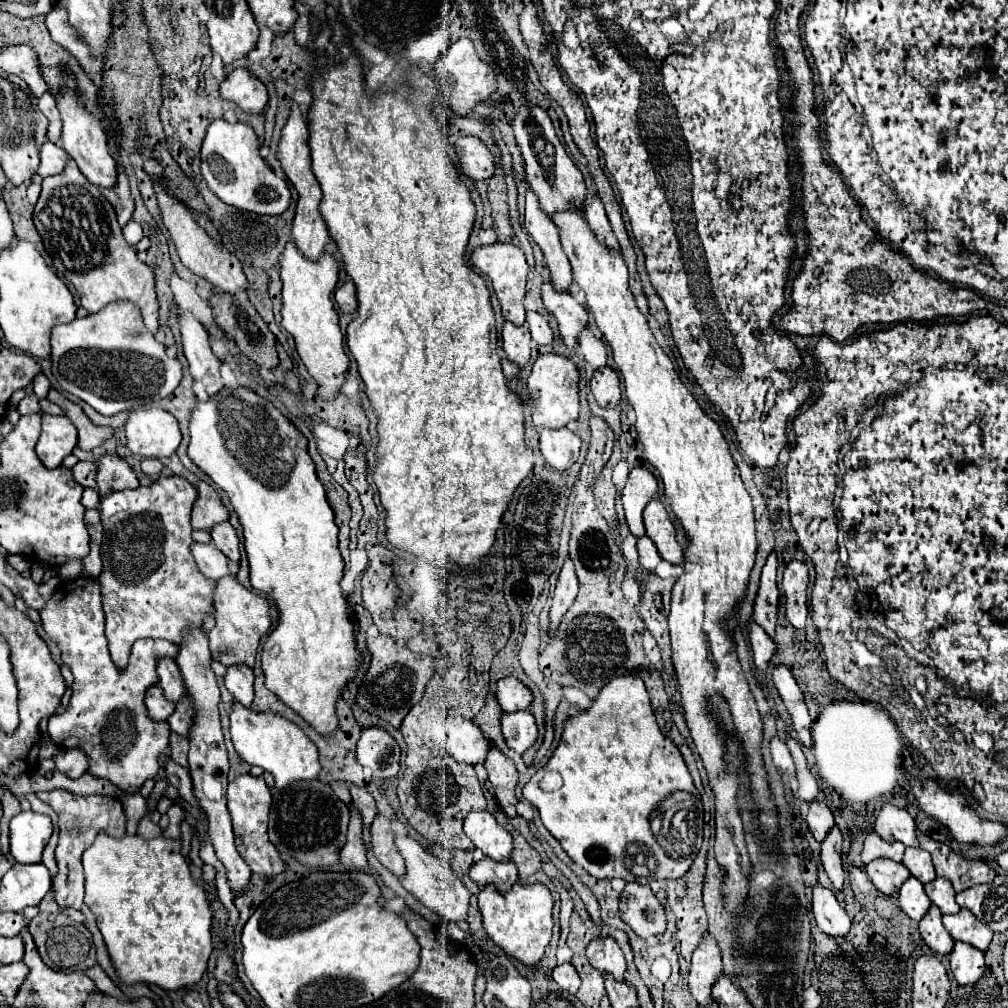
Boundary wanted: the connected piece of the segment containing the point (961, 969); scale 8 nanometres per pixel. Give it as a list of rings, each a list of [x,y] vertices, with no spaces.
[[[956,942],[950,954],[950,970],[960,986],[970,986],[980,980],[986,970],[984,952],[966,942]]]

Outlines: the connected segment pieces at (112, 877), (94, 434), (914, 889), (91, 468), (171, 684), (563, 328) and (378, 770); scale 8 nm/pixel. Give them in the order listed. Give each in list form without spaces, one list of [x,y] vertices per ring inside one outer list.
[[[98,834],[96,842],[84,852],[84,902],[96,916],[108,956],[124,984],[144,982],[156,984],[162,990],[180,990],[196,984],[208,968],[208,958],[212,954],[212,914],[206,902],[206,892],[192,878],[188,862],[180,850],[180,840],[164,836],[144,840],[140,836],[112,838],[108,834]]]
[[[50,388],[50,392],[48,392],[46,398],[48,398],[50,402],[58,404],[58,406],[66,412],[66,416],[72,420],[72,424],[74,424],[76,430],[78,430],[78,446],[80,446],[82,450],[92,450],[92,448],[100,446],[106,438],[110,438],[110,436],[114,434],[112,428],[96,426],[96,424],[84,414],[84,410],[82,410],[78,404],[70,402],[68,398],[64,398],[58,390]]]
[[[908,878],[900,888],[900,908],[912,918],[922,920],[922,916],[930,910],[932,902],[924,892],[924,884],[916,878]]]
[[[78,462],[74,468],[74,478],[84,488],[96,488],[96,464],[94,462]]]
[[[160,658],[158,676],[160,676],[160,686],[166,692],[166,698],[172,702],[178,702],[184,696],[186,688],[184,688],[182,674],[180,674],[180,668],[176,666],[176,662],[172,658]]]
[[[550,280],[542,286],[542,300],[544,306],[556,316],[564,344],[568,348],[576,348],[580,332],[588,326],[586,310],[572,298],[570,292],[556,292]]]
[[[364,728],[356,754],[358,762],[376,778],[392,778],[400,770],[400,746],[384,728]]]

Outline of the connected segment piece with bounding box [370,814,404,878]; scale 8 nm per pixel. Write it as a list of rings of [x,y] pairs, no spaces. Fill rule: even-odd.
[[[376,814],[370,830],[370,840],[372,840],[372,850],[374,856],[388,868],[392,874],[398,878],[404,876],[404,858],[400,856],[398,848],[394,846],[394,830],[390,826],[390,818]]]

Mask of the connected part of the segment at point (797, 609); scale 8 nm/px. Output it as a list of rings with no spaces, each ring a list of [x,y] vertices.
[[[792,560],[782,578],[786,596],[786,618],[794,628],[804,628],[810,606],[808,606],[808,568],[800,560]]]

